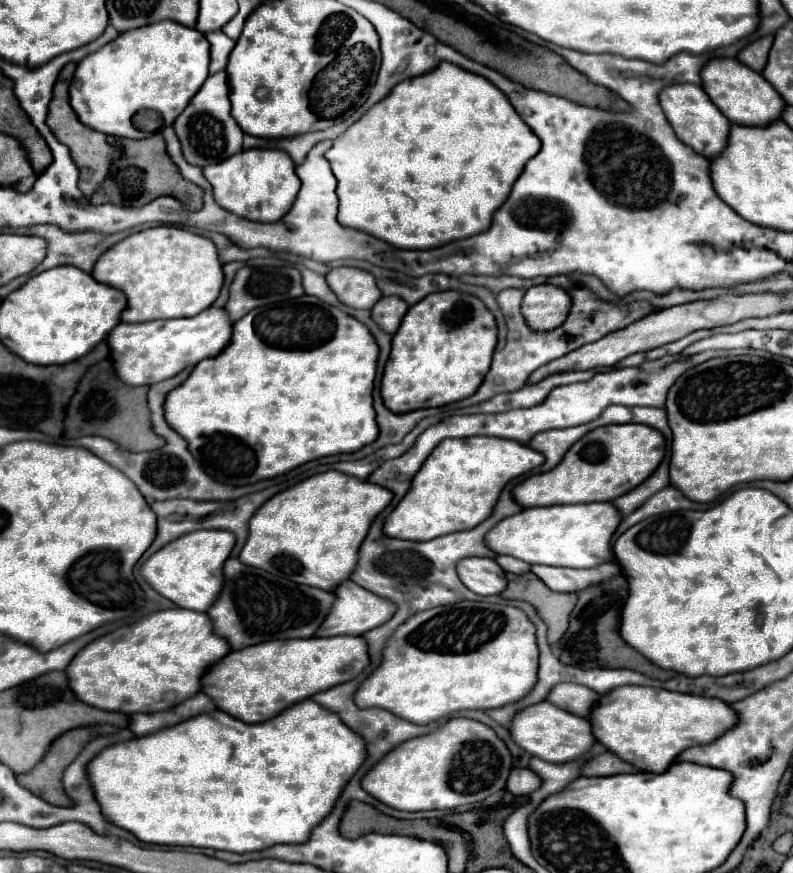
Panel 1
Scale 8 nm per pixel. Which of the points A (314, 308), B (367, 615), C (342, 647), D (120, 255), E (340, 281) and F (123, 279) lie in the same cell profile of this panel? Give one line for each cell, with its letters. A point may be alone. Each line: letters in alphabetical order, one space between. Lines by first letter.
A
B
C
D F
E

